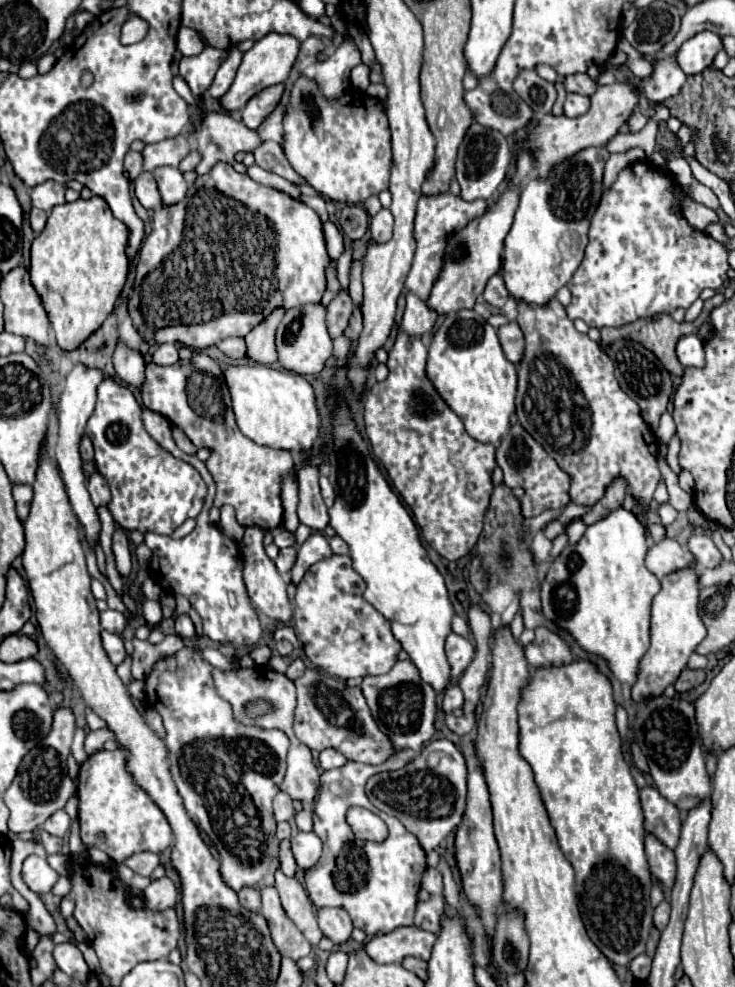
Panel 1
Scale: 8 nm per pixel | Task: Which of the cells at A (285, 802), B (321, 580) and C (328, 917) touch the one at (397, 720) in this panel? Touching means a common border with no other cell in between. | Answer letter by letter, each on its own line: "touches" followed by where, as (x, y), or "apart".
A: apart
B: touches (383, 673)
C: apart

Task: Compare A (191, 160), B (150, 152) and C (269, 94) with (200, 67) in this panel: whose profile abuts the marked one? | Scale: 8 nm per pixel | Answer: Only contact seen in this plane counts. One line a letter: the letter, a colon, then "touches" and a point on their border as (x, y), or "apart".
A: apart
B: apart
C: apart

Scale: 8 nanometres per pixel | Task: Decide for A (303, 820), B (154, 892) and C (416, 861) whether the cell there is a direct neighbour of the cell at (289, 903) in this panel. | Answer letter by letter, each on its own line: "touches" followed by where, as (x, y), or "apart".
A: apart
B: apart
C: touches (308, 894)

